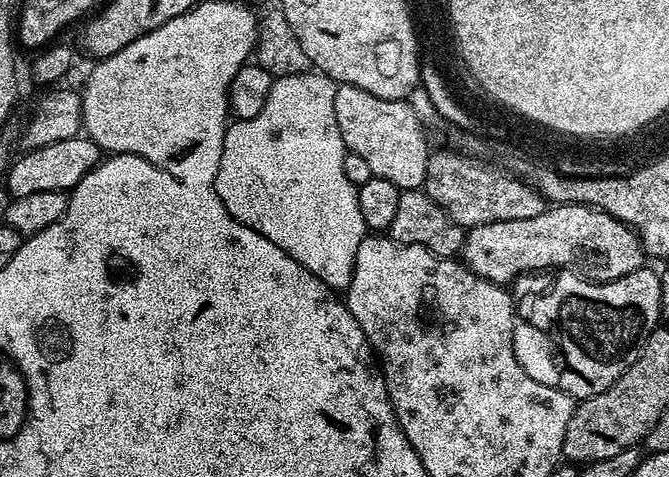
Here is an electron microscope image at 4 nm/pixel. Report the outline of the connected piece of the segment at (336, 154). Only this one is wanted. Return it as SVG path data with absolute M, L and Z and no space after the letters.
M309 70L289 76L276 76L270 86L270 98L266 98L266 106L262 106L262 110L258 110L258 114L254 114L254 118L233 119L229 123L222 142L222 162L218 162L214 191L216 197L222 202L222 206L226 206L226 210L230 210L230 214L238 222L250 226L250 230L262 234L262 238L270 238L270 242L274 242L274 246L282 246L282 250L286 250L286 254L290 254L290 258L294 258L294 262L306 266L306 270L310 270L310 274L317 276L327 288L347 290L350 286L350 278L354 274L358 246L362 246L366 229L362 222L362 209L358 206L357 185L352 184L350 178L346 178L346 173L342 171L346 149L342 142L342 134L338 130L338 118L334 118L334 94L337 87L336 81L331 80L329 76L325 76L319 70Z

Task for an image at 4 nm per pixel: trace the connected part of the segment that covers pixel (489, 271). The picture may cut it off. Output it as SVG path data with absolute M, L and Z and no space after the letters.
M557 204L555 206L545 207L542 214L538 214L538 218L522 218L514 222L490 222L482 226L474 226L467 229L464 237L464 250L462 253L463 263L468 265L469 270L474 274L478 274L482 278L486 278L490 282L499 284L501 286L511 285L511 280L519 278L523 272L536 272L539 268L577 268L577 273L583 274L587 279L593 282L603 282L606 280L617 280L626 274L630 274L634 270L638 270L645 263L646 253L642 245L640 245L640 237L628 227L623 224L618 218L614 218L610 214L603 212L601 208L592 208L589 204Z

